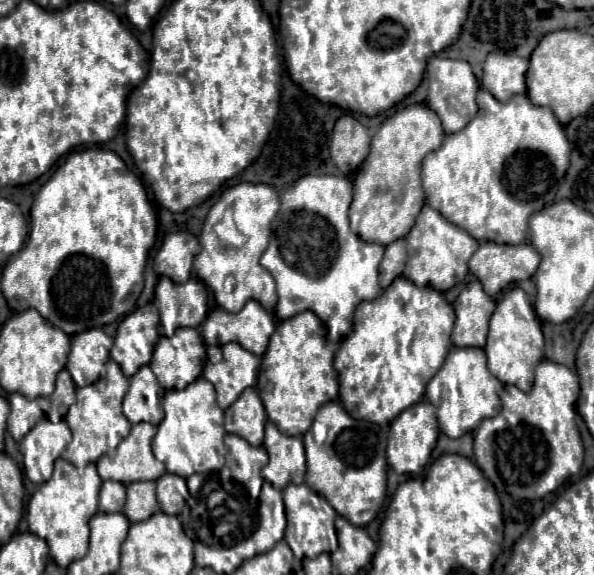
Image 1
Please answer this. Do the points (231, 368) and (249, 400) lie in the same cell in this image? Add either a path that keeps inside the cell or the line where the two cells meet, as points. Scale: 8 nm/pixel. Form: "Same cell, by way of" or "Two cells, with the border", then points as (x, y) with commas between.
Two cells, with the border (224, 411), (229, 406), (231, 406), (231, 404), (234, 404), (239, 399), (239, 396), (243, 393), (243, 390), (246, 390), (250, 387), (256, 387)

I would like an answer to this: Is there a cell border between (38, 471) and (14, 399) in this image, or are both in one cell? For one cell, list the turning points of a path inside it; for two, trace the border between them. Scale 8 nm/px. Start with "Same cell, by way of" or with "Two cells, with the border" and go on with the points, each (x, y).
Two cells, with the border (20, 444), (21, 440), (29, 433), (29, 430), (45, 416)

